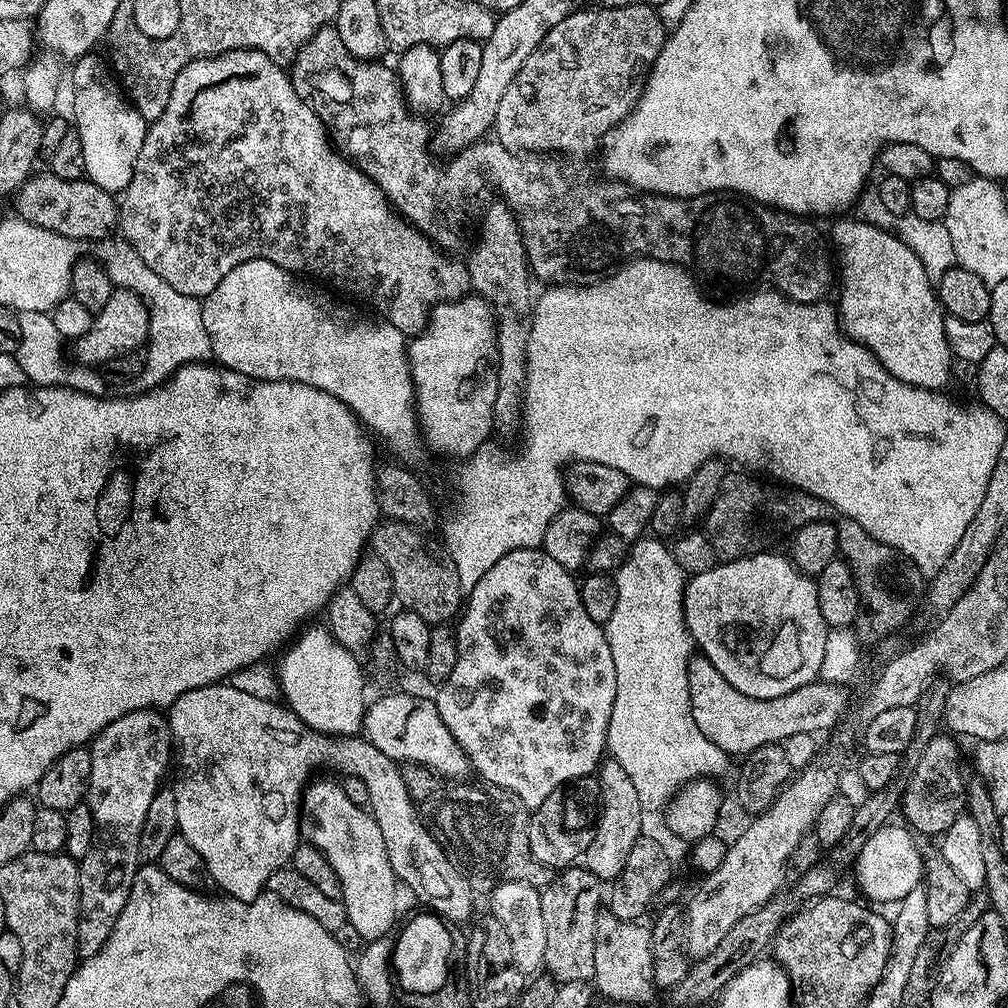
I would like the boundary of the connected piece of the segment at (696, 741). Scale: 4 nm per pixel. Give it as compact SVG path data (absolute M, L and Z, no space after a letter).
M643 536L629 547L626 562L614 574L616 589L618 590L617 603L607 624L603 625L606 638L610 642L610 654L614 654L614 674L616 675L614 710L610 714L606 748L610 753L611 759L616 760L618 766L622 766L622 770L626 770L627 776L630 777L630 782L634 782L634 790L638 793L638 802L649 813L656 812L659 808L660 811L667 809L674 795L692 780L719 778L718 776L727 770L728 763L730 763L728 753L723 752L718 746L714 746L714 742L710 742L710 738L706 738L706 734L702 734L702 730L698 730L698 726L692 717L690 690L688 689L688 662L694 655L694 645L692 643L692 636L688 633L688 627L684 621L684 585L686 583L686 573L682 566L675 560L671 547L669 545L664 546L663 544L665 543L661 539L652 536Z

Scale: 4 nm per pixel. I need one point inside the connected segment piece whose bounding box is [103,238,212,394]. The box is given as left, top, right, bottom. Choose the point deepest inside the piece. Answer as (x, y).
(177, 336)

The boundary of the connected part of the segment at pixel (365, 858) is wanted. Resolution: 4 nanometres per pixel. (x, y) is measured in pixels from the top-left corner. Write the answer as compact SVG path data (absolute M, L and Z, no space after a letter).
M316 780L305 787L302 797L302 819L300 834L307 843L315 846L330 862L340 883L340 894L344 909L348 915L348 924L358 930L364 942L383 940L396 924L396 888L398 881L390 866L390 854L386 854L386 842L382 838L382 830L378 830L378 822L367 807L360 807L346 798L340 782L335 780Z

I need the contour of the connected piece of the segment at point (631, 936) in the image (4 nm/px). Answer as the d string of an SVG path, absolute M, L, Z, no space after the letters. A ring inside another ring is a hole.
M601 911L594 934L594 988L608 1000L617 1000L620 1004L648 1004L652 995L658 992L654 982L654 966L652 954L652 934L643 923L634 920L623 920L613 912Z

